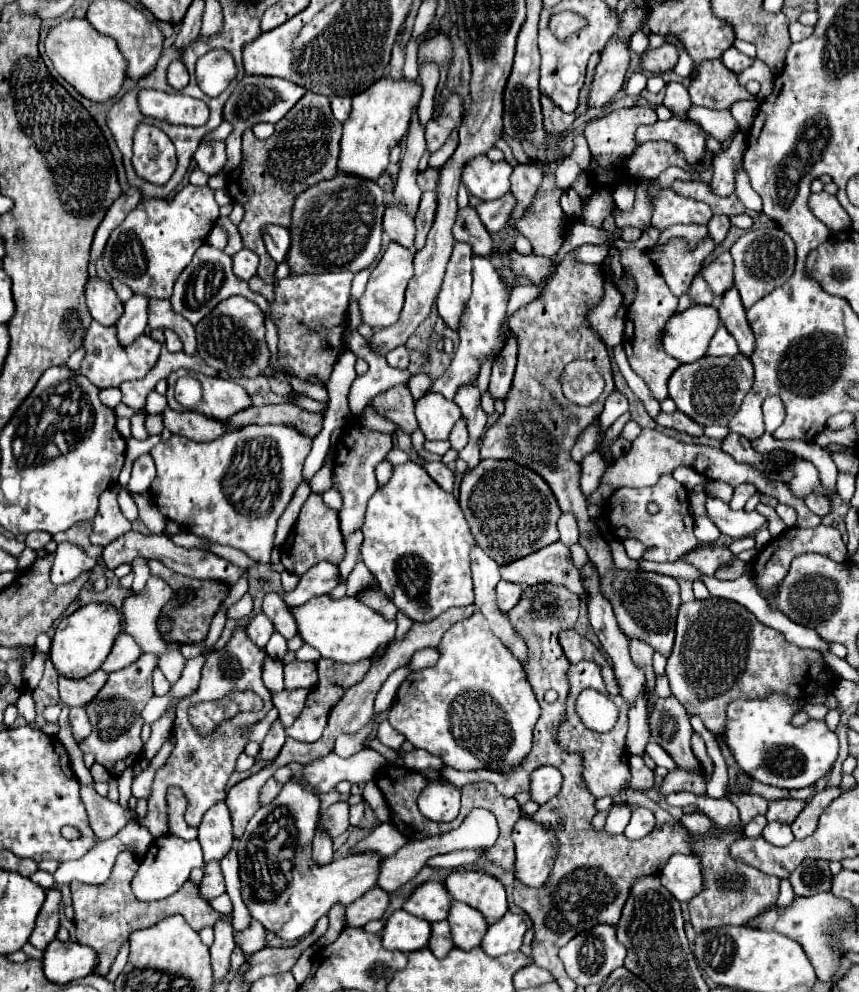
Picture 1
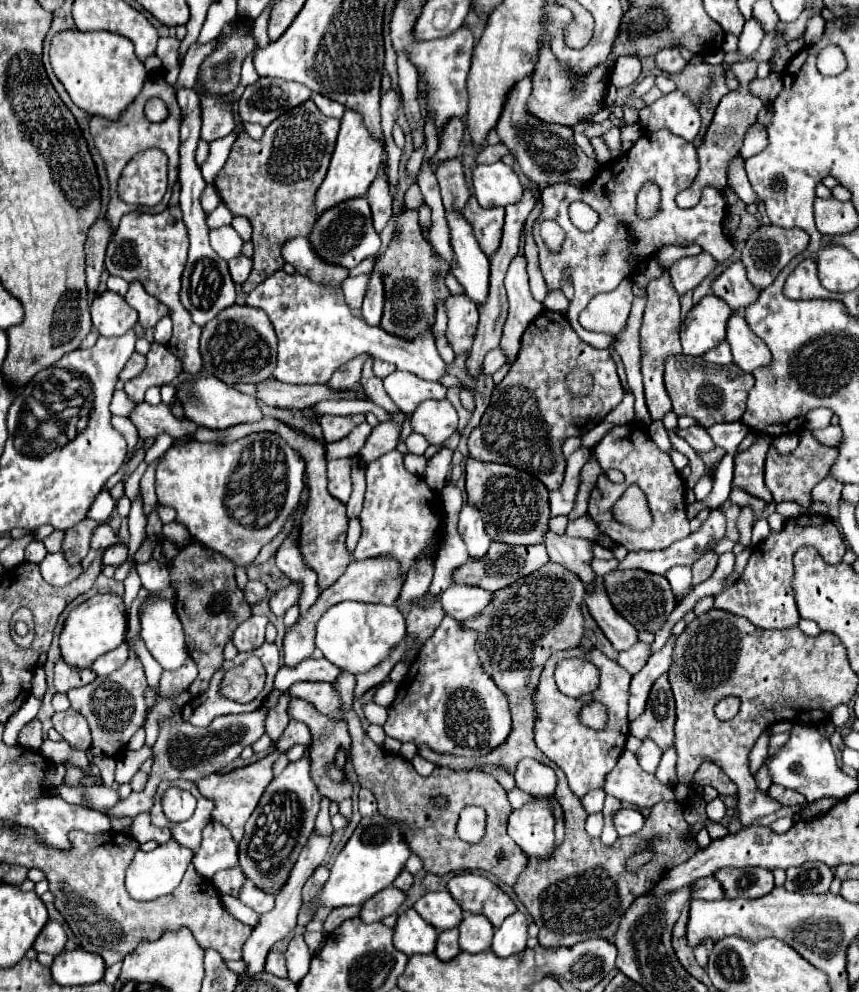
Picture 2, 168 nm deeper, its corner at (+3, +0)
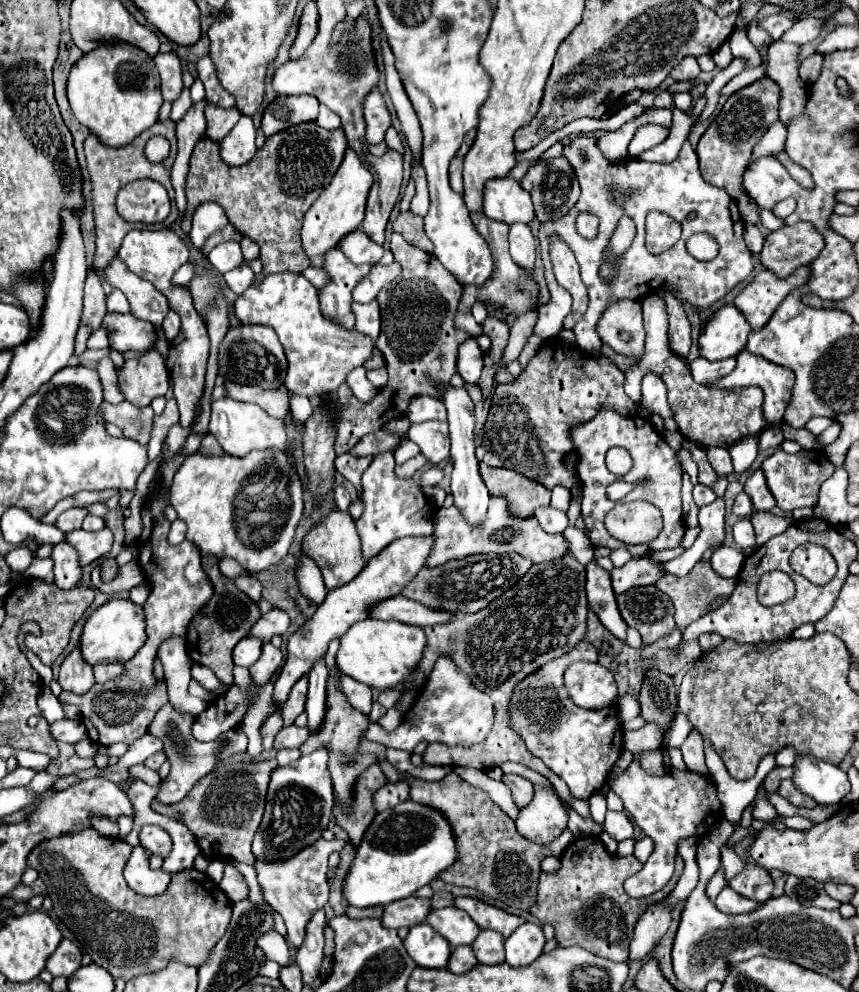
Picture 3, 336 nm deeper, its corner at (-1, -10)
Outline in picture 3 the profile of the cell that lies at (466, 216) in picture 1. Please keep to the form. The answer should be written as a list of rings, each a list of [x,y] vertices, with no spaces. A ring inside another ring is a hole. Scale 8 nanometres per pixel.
[[[454,157],[454,159],[452,159],[452,163],[450,163],[450,187],[452,187],[456,193],[464,195],[464,181],[462,181],[462,161],[460,161],[458,157]]]

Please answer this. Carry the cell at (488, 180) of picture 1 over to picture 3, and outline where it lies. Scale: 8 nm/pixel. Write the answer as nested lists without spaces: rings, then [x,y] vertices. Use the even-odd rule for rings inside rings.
[[[512,177],[490,179],[484,185],[484,215],[496,221],[528,223],[534,217],[530,195]]]

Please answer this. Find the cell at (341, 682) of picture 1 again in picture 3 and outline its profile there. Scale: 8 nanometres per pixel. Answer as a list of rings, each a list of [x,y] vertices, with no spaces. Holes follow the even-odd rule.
[[[296,725],[284,727],[284,729],[276,735],[274,749],[276,749],[276,751],[280,751],[280,749],[298,749],[302,743],[306,743],[308,737],[310,737],[310,731],[308,731],[308,729],[300,729],[300,727],[296,727]]]

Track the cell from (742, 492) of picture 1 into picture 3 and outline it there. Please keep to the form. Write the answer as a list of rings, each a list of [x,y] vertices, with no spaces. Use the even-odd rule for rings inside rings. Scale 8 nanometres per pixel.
[[[756,469],[756,471],[748,477],[748,481],[746,481],[746,485],[744,485],[744,491],[746,491],[748,497],[752,499],[752,505],[754,505],[756,511],[770,511],[770,509],[776,505],[776,501],[774,501],[774,497],[772,497],[770,489],[768,489],[768,485],[766,485],[766,477],[764,477],[762,469]]]

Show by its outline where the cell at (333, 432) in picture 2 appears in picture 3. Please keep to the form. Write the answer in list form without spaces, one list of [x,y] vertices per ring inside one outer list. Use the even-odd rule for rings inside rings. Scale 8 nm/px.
[[[392,233],[390,241],[390,251],[394,253],[394,261],[400,263],[402,273],[390,283],[390,287],[382,287],[382,291],[378,293],[382,333],[376,341],[376,347],[382,351],[386,361],[388,383],[376,393],[370,403],[358,401],[346,383],[340,387],[340,391],[336,391],[342,405],[346,405],[342,407],[342,425],[338,425],[334,443],[336,455],[348,453],[366,433],[378,431],[390,419],[402,417],[412,397],[440,397],[440,393],[434,389],[434,381],[450,381],[456,369],[458,343],[470,337],[468,333],[456,331],[452,327],[452,313],[462,295],[462,287],[460,283],[456,283],[454,275],[448,273],[434,255],[428,255],[426,251],[410,245],[400,233]]]

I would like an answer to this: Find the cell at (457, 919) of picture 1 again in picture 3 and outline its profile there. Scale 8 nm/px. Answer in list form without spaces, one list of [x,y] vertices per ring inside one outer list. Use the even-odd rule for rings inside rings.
[[[482,929],[476,941],[470,945],[478,963],[496,965],[504,961],[504,939],[492,929]]]

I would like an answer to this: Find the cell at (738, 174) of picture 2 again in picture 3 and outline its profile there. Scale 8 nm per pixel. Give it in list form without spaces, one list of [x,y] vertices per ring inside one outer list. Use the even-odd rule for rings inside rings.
[[[758,207],[758,213],[760,213],[760,223],[768,229],[768,231],[774,231],[774,229],[780,229],[782,225],[784,225],[784,221],[782,219],[778,219],[770,209],[762,209],[762,207]]]

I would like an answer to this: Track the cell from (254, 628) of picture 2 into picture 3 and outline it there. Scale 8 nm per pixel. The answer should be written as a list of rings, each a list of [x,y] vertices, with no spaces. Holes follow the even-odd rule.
[[[244,637],[238,641],[238,645],[234,647],[234,665],[242,665],[242,667],[250,667],[258,661],[260,653],[262,653],[262,639],[256,637]]]

